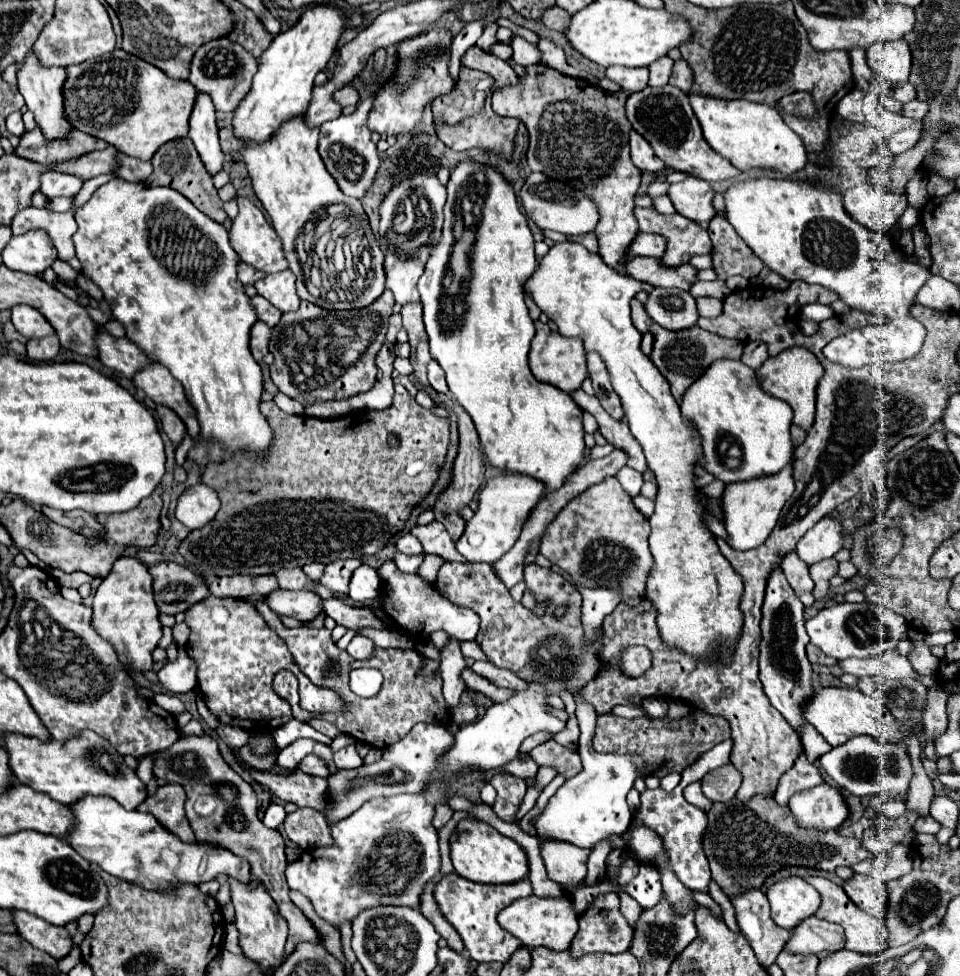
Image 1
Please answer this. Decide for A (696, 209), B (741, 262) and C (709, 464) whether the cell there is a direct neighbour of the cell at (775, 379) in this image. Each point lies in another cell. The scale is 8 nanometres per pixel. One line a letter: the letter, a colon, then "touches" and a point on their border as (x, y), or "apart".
A: apart
B: apart
C: touches (774, 396)

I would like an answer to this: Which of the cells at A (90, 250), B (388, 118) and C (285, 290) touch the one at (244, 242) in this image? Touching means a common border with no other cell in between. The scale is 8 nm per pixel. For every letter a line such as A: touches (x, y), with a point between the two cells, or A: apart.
A: touches (232, 247)
B: apart
C: touches (276, 272)

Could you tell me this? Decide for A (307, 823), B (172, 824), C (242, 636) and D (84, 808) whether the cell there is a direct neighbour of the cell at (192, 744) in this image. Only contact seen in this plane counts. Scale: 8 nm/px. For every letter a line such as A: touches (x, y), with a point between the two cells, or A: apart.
A: touches (284, 835)
B: touches (184, 807)
C: apart
D: touches (230, 851)

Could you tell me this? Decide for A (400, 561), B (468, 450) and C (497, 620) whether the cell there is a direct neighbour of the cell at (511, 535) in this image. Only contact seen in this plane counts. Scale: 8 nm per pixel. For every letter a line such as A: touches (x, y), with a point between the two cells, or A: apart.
A: apart
B: touches (462, 532)
C: touches (480, 562)

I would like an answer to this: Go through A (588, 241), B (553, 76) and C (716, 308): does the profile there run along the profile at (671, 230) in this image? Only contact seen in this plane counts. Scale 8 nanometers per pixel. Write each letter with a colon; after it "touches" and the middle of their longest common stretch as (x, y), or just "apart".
A: apart
B: touches (636, 219)
C: apart

